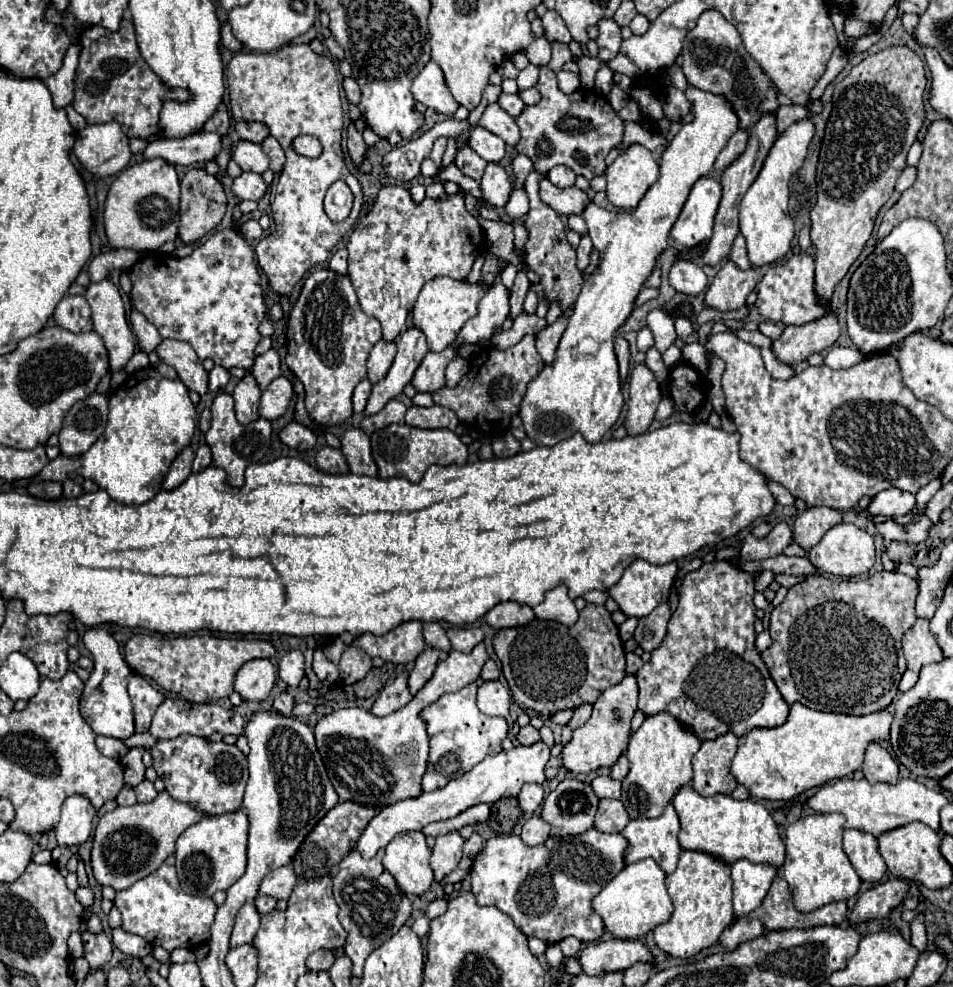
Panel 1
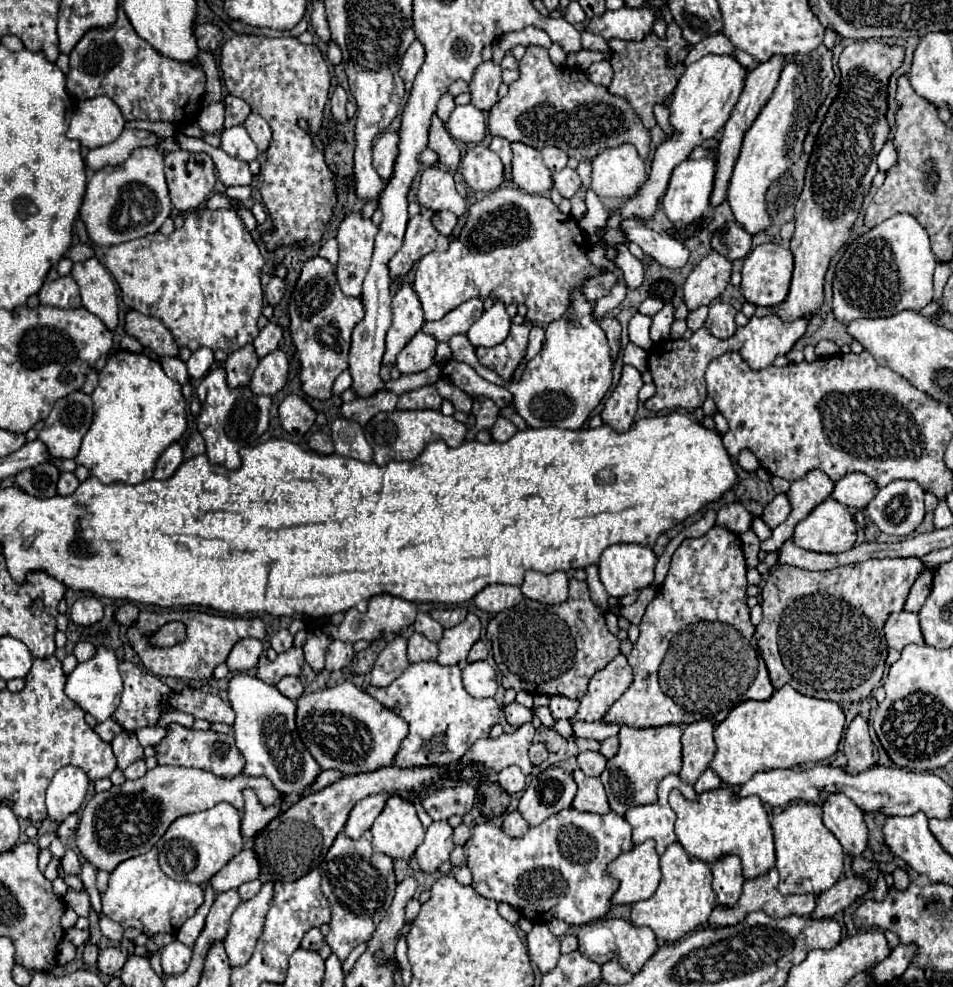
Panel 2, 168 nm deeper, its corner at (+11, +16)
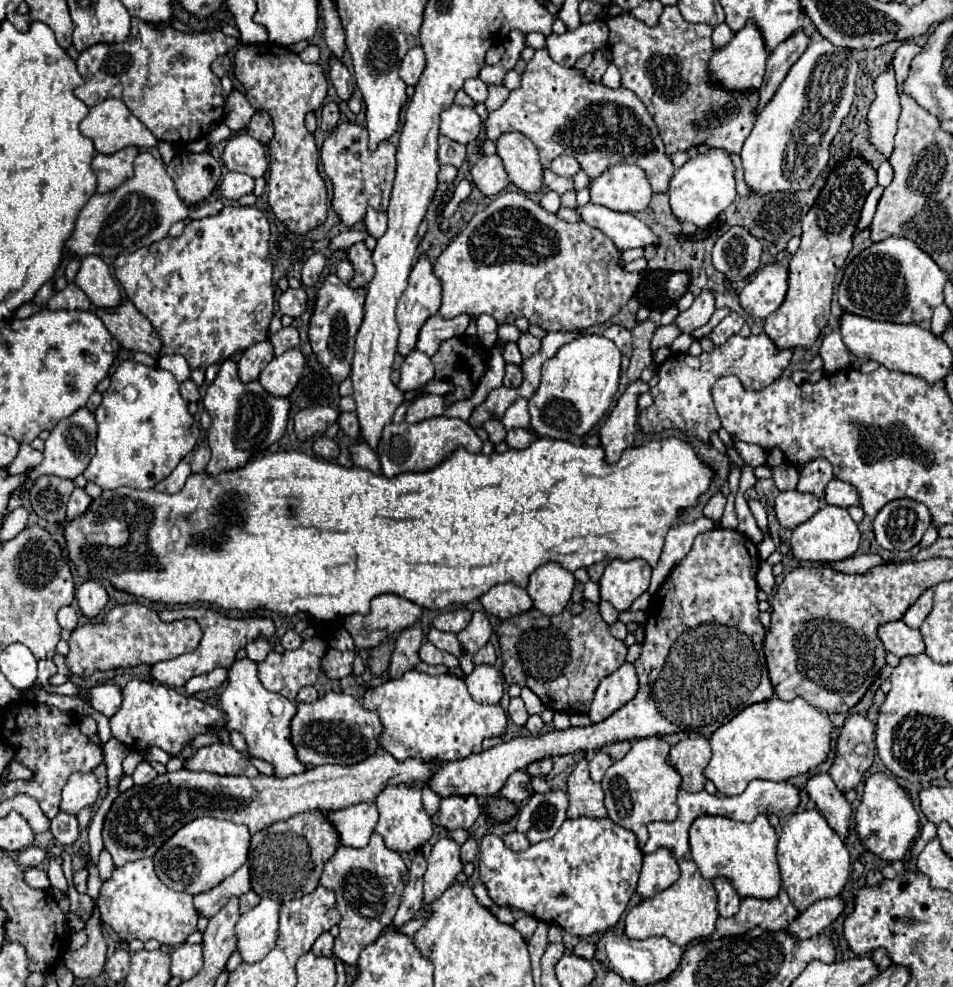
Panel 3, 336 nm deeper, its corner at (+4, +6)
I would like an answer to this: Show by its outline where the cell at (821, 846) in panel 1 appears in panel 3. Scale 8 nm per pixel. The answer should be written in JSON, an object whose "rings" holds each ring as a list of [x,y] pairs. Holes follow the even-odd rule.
{"rings":[[[804,810],[792,814],[784,822],[782,834],[778,838],[778,864],[782,874],[782,886],[800,912],[818,900],[838,896],[846,886],[850,874],[848,848],[818,810]]]}

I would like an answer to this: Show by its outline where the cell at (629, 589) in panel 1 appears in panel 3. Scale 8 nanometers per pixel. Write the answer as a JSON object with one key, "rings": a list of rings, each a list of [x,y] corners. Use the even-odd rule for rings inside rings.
{"rings":[[[614,558],[608,562],[600,578],[602,600],[610,602],[618,612],[628,610],[632,602],[648,590],[652,568],[642,558],[620,560]]]}

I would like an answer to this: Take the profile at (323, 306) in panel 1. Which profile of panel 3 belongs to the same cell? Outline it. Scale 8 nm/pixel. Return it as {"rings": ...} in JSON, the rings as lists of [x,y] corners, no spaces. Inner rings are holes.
{"rings":[[[330,274],[324,278],[322,288],[318,290],[318,302],[310,320],[310,342],[312,350],[318,356],[318,362],[330,372],[336,382],[342,382],[350,374],[350,364],[354,356],[354,338],[362,324],[362,308],[366,298],[366,288],[350,288],[338,276]]]}

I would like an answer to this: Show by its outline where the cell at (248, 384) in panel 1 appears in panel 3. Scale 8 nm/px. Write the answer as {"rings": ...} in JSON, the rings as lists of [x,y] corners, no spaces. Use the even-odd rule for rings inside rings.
{"rings":[[[262,340],[250,346],[238,360],[238,374],[242,382],[252,382],[260,376],[264,366],[274,358],[274,348],[270,340]]]}

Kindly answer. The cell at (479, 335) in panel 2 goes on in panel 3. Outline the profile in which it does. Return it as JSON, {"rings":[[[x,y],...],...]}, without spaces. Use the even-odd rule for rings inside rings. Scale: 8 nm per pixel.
{"rings":[[[514,342],[502,346],[502,356],[504,356],[506,364],[516,364],[516,366],[522,364],[522,354],[520,354],[520,350],[518,350],[518,346]]]}

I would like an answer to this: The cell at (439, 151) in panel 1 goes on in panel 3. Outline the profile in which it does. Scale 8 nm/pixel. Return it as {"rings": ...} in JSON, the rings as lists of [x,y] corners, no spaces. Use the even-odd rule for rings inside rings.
{"rings":[[[444,136],[438,138],[438,162],[440,164],[452,164],[460,168],[464,158],[466,158],[466,148],[462,144],[452,142],[450,138],[444,138]]]}

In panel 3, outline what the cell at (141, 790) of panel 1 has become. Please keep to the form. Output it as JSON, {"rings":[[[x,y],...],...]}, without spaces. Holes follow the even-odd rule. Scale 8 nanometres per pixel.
{"rings":[[[142,760],[142,762],[136,766],[134,774],[132,774],[132,778],[134,778],[134,782],[136,782],[138,786],[152,782],[156,776],[158,776],[156,770],[154,770],[154,768],[150,766],[150,762],[146,762],[146,760]]]}

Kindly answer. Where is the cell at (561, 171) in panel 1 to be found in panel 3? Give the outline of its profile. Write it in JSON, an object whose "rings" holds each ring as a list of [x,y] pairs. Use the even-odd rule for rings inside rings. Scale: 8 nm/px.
{"rings":[[[562,154],[562,156],[558,156],[558,158],[554,158],[554,160],[552,160],[550,170],[552,170],[552,172],[556,172],[558,176],[568,176],[568,178],[572,178],[572,176],[576,176],[576,174],[578,174],[580,164],[578,164],[578,160],[576,160],[576,158]]]}

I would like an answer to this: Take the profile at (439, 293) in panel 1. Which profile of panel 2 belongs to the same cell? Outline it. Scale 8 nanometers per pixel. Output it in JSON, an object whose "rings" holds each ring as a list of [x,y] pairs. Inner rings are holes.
{"rings":[[[497,188],[481,202],[469,206],[465,226],[459,232],[459,238],[449,244],[449,250],[445,254],[429,252],[419,260],[413,290],[419,296],[425,320],[441,320],[447,312],[471,298],[487,298],[489,294],[495,294],[495,298],[505,304],[527,304],[527,320],[545,328],[567,312],[569,290],[581,286],[583,278],[589,278],[583,284],[583,292],[589,302],[597,302],[615,286],[615,274],[601,274],[601,270],[585,258],[587,250],[589,242],[579,230],[577,222],[571,216],[561,214],[559,208],[549,200],[529,198],[529,192],[521,192],[517,188]]]}

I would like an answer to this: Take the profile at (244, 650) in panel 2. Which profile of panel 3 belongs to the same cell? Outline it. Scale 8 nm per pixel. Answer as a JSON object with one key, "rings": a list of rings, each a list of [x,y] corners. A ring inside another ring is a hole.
{"rings":[[[260,638],[260,640],[250,642],[246,646],[246,652],[248,652],[248,658],[252,658],[254,662],[262,662],[268,656],[268,652],[270,652],[270,644],[268,644],[268,640]]]}

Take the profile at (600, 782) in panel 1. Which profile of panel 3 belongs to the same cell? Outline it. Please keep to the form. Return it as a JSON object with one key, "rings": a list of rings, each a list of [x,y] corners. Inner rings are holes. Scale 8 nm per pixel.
{"rings":[[[604,750],[596,752],[594,758],[590,760],[590,778],[592,778],[594,782],[600,782],[610,764],[612,764],[612,758],[610,758]]]}

